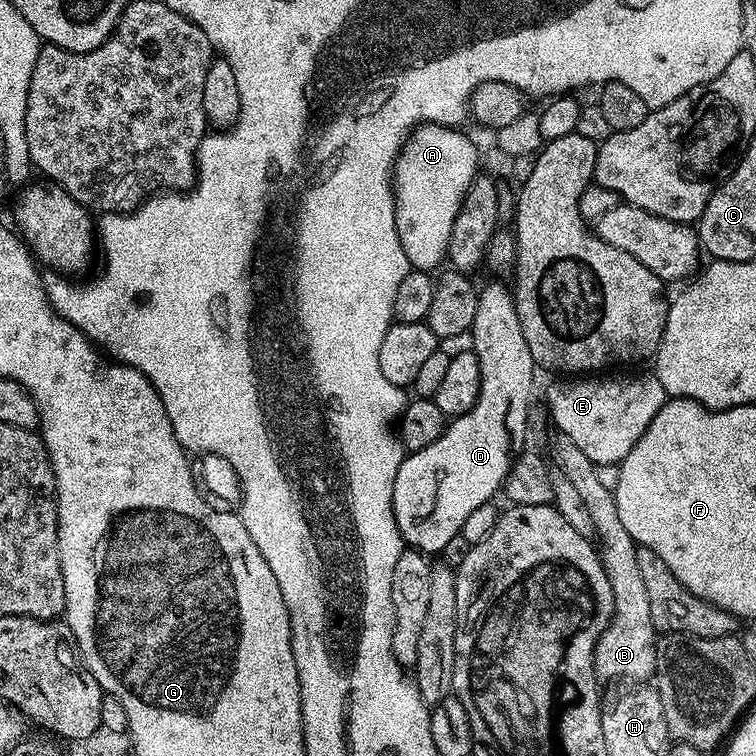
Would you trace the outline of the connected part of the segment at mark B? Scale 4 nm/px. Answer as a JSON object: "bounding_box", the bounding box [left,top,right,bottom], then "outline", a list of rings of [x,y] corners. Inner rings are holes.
{"bounding_box":[547,431,658,682],"outline":[[[558,431],[551,433],[552,441],[548,444],[547,455],[552,455],[551,463],[557,464],[559,475],[566,478],[566,482],[570,482],[570,486],[574,486],[574,490],[578,490],[578,494],[582,497],[582,506],[586,506],[587,513],[590,514],[590,522],[592,523],[592,531],[595,539],[598,541],[598,555],[602,565],[602,571],[608,579],[608,590],[614,598],[614,610],[612,611],[612,620],[600,633],[600,641],[596,643],[594,650],[594,666],[596,667],[596,675],[600,680],[632,680],[628,682],[648,682],[655,677],[656,674],[656,650],[658,647],[658,629],[653,626],[650,618],[650,598],[646,594],[646,585],[642,583],[642,573],[638,571],[638,558],[636,557],[636,549],[638,547],[633,540],[630,530],[626,530],[626,526],[622,526],[622,518],[618,518],[618,506],[613,492],[606,490],[606,486],[602,486],[602,482],[598,482],[598,474],[596,473],[596,465],[592,463],[590,458],[586,458],[586,454],[582,454],[579,448],[571,438],[566,438],[566,434]]]}

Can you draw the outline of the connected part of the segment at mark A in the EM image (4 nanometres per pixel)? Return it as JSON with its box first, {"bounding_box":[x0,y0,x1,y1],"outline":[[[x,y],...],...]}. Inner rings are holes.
{"bounding_box":[392,124,480,273],"outline":[[[422,124],[412,129],[404,147],[400,149],[395,164],[392,165],[392,195],[396,197],[396,223],[398,242],[406,254],[409,265],[415,271],[431,273],[441,263],[445,263],[450,242],[450,229],[454,227],[454,218],[462,206],[464,196],[470,190],[478,175],[476,167],[480,156],[472,145],[472,140],[459,127],[442,124]]]}

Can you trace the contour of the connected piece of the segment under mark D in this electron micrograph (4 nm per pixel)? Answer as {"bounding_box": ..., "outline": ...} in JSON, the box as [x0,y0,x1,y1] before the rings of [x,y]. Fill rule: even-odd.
{"bounding_box":[392,284,538,554],"outline":[[[488,284],[476,293],[474,322],[470,329],[472,344],[470,351],[478,358],[480,367],[480,389],[474,406],[468,412],[455,417],[445,427],[443,434],[430,446],[417,452],[408,452],[398,466],[398,474],[392,487],[392,509],[400,538],[409,549],[425,554],[440,552],[452,539],[460,536],[466,518],[478,506],[491,504],[504,487],[508,472],[514,463],[512,439],[524,432],[528,424],[528,403],[532,400],[532,375],[538,372],[538,366],[522,338],[521,323],[518,322],[518,310],[514,292],[504,284]]]}

